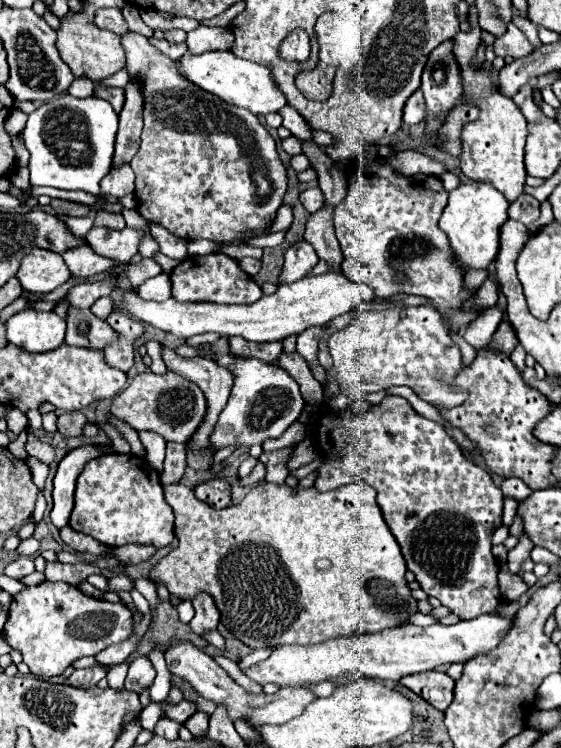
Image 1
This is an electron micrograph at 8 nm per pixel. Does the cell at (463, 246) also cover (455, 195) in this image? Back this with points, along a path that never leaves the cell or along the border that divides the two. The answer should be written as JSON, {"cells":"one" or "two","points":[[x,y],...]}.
{"cells":"one","points":[[455,241]]}

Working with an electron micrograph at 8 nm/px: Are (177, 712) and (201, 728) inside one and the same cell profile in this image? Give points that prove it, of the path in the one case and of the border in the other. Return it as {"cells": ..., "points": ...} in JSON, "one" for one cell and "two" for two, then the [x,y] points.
{"cells":"two","points":[[184,725],[184,722],[186,722],[188,718],[191,718],[194,715],[194,712],[197,712],[197,710]]}

